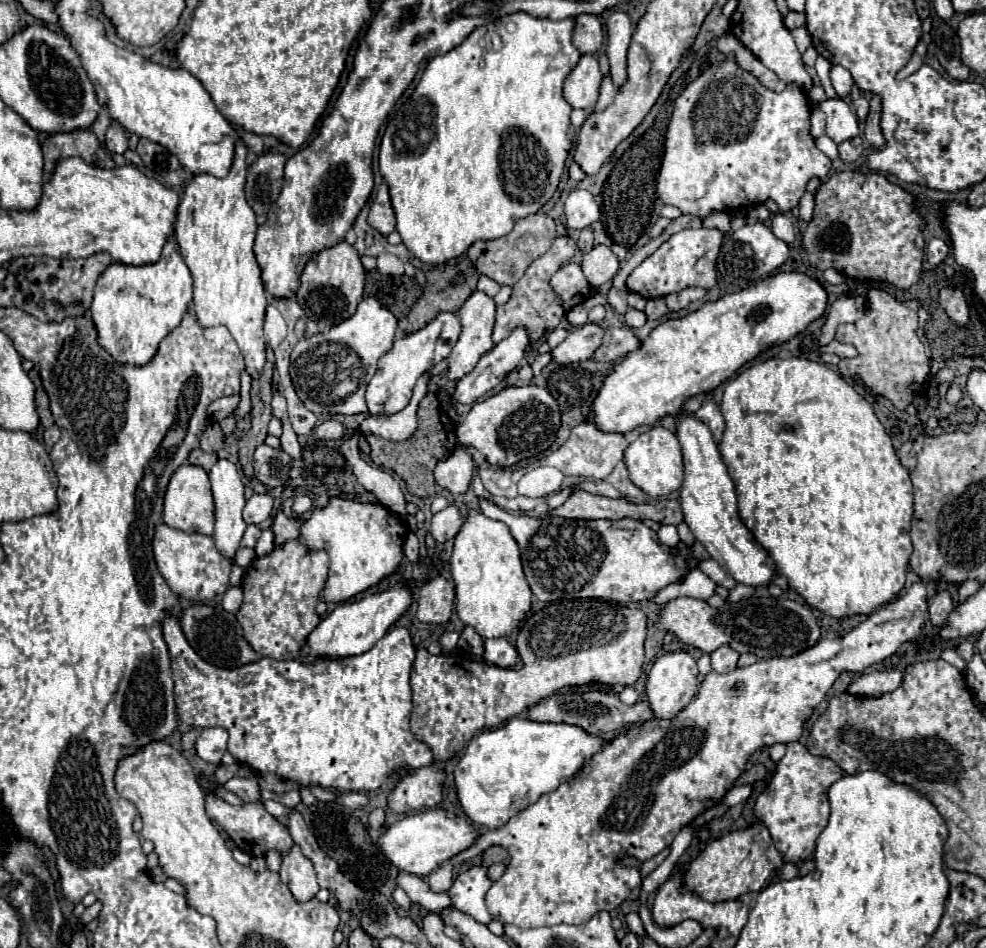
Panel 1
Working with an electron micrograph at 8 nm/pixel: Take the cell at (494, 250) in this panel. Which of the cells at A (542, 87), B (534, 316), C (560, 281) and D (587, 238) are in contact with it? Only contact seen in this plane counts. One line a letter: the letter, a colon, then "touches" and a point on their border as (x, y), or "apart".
A: touches (502, 235)
B: touches (533, 261)
C: apart
D: apart

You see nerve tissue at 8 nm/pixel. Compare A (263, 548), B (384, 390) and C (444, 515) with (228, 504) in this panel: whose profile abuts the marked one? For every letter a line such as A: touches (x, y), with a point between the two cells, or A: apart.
A: apart
B: apart
C: apart

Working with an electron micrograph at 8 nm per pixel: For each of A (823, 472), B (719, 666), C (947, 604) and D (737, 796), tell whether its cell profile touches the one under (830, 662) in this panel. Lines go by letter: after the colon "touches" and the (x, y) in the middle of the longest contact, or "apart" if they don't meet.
A: touches (882, 606)
B: touches (723, 673)
C: touches (928, 607)
D: touches (727, 791)

